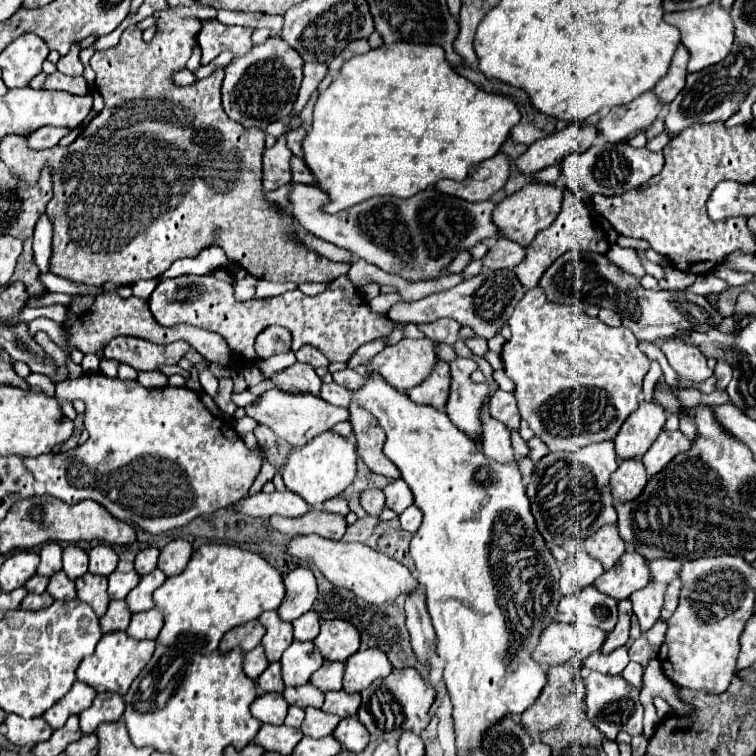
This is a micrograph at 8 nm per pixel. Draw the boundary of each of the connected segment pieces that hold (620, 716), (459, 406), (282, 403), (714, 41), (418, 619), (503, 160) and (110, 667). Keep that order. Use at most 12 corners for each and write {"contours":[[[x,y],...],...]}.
{"contours":[[[582,675],[586,717],[608,741],[642,735],[640,689]],[[472,359],[450,363],[446,413],[466,435],[480,435],[488,383],[474,383]],[[266,391],[246,415],[292,447],[350,419],[316,395]],[[718,1],[664,21],[682,35],[688,73],[732,49],[732,19]],[[408,593],[404,603],[412,649],[422,663],[434,639],[424,593]],[[504,153],[480,163],[464,181],[440,181],[436,191],[486,201],[510,175]],[[104,633],[76,677],[124,695],[154,641]]]}

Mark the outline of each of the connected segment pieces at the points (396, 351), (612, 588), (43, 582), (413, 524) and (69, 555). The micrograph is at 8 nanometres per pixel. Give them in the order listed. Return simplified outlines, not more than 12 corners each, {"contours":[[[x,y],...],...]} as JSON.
{"contours":[[[402,339],[364,367],[398,391],[416,387],[436,363],[436,343]],[[624,553],[594,587],[616,601],[646,587],[640,553]],[[34,575],[24,585],[30,593],[44,593],[48,577]],[[410,505],[398,515],[402,529],[416,533],[422,523],[422,511]],[[78,545],[62,553],[64,571],[78,579],[88,571],[88,553]]]}

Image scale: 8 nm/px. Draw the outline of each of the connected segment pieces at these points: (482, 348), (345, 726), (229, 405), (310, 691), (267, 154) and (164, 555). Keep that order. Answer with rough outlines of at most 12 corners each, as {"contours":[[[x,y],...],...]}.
{"contours":[[[468,338],[465,343],[474,355],[484,356],[487,341]],[[344,717],[334,737],[344,749],[364,751],[370,739],[366,727],[354,717]],[[232,378],[220,379],[220,391],[214,397],[218,409],[234,415]],[[312,683],[286,687],[288,705],[322,707],[324,693]],[[286,133],[264,151],[262,191],[292,181]],[[174,539],[162,549],[158,569],[166,577],[184,571],[192,555],[186,539]]]}

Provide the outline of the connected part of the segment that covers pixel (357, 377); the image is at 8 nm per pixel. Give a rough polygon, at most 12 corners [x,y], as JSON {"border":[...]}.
{"border":[[354,369],[332,373],[335,383],[360,389],[364,377]]}

